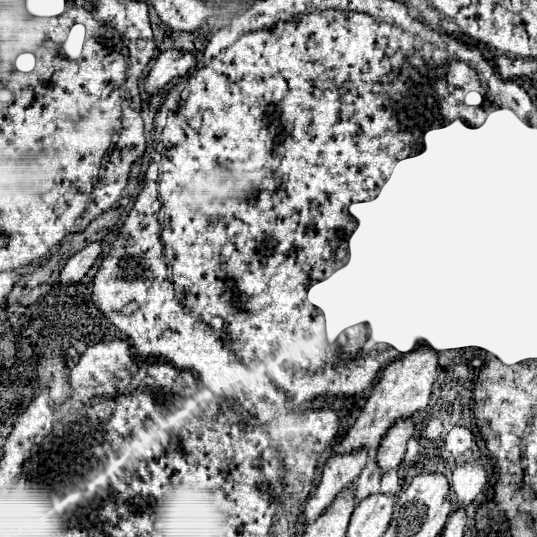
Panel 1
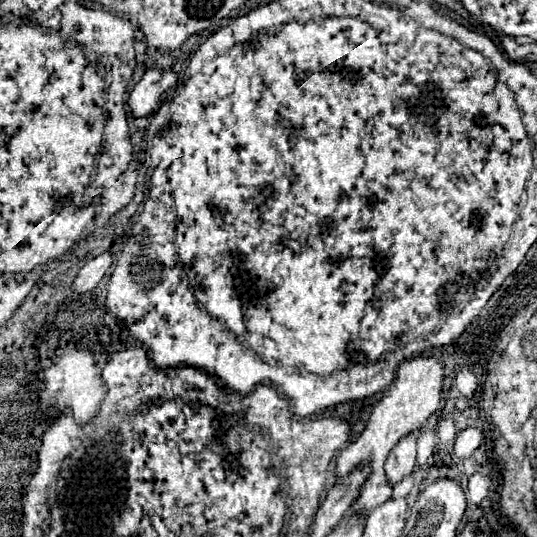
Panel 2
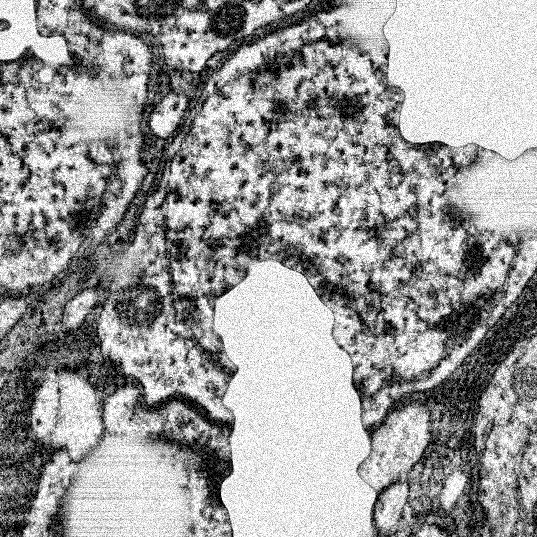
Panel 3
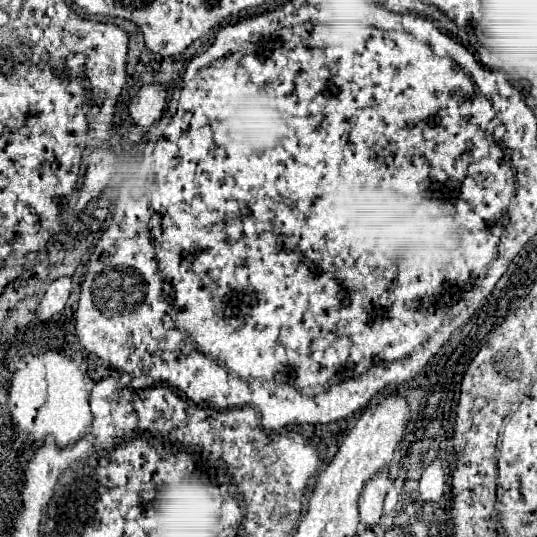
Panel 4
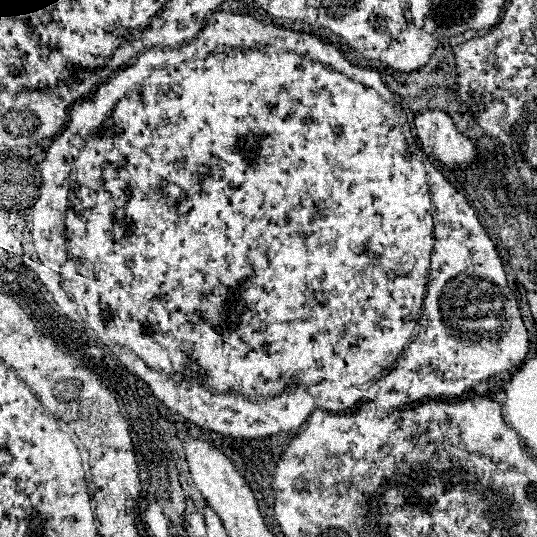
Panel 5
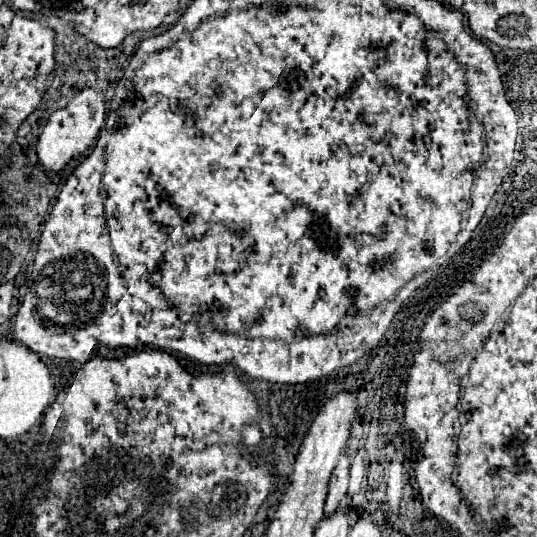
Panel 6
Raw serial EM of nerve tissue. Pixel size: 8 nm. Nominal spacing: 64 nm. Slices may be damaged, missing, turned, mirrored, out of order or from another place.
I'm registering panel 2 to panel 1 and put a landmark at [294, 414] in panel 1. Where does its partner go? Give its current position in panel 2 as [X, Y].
[307, 418]

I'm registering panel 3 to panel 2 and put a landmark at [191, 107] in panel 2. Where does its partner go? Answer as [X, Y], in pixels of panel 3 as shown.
[211, 127]

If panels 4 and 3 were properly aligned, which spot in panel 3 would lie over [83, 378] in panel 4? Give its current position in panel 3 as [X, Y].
[98, 395]

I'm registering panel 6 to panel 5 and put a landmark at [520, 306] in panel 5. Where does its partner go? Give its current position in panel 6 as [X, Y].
[24, 290]

